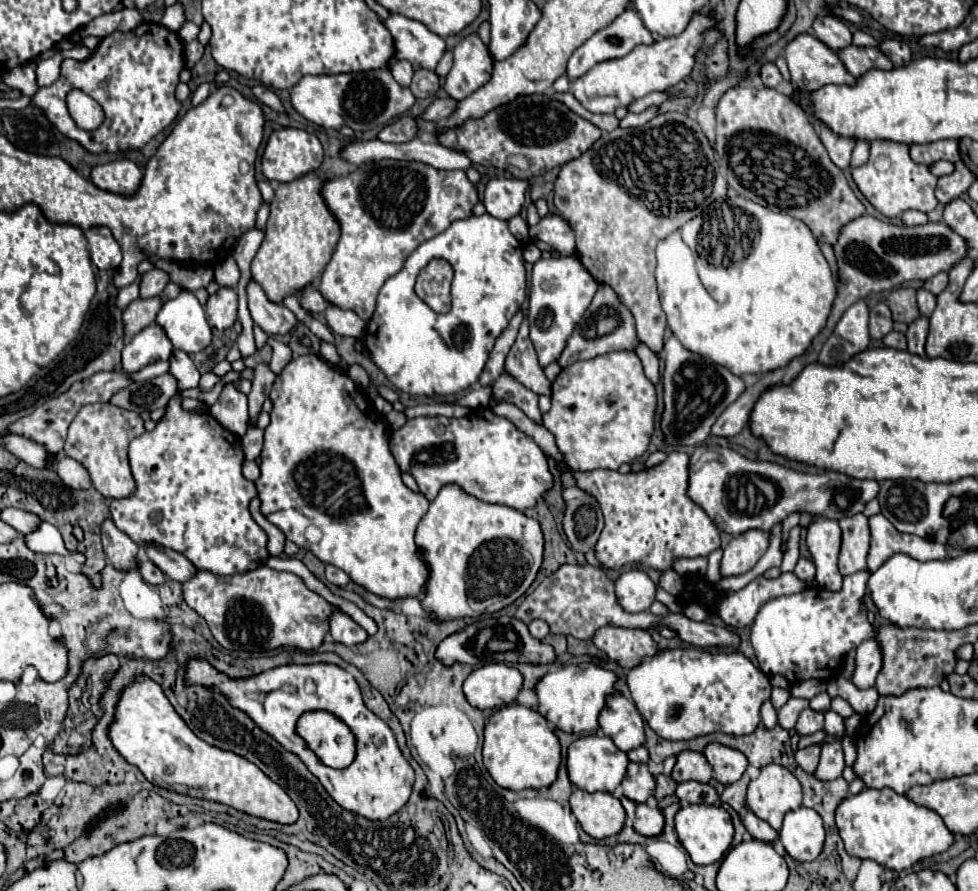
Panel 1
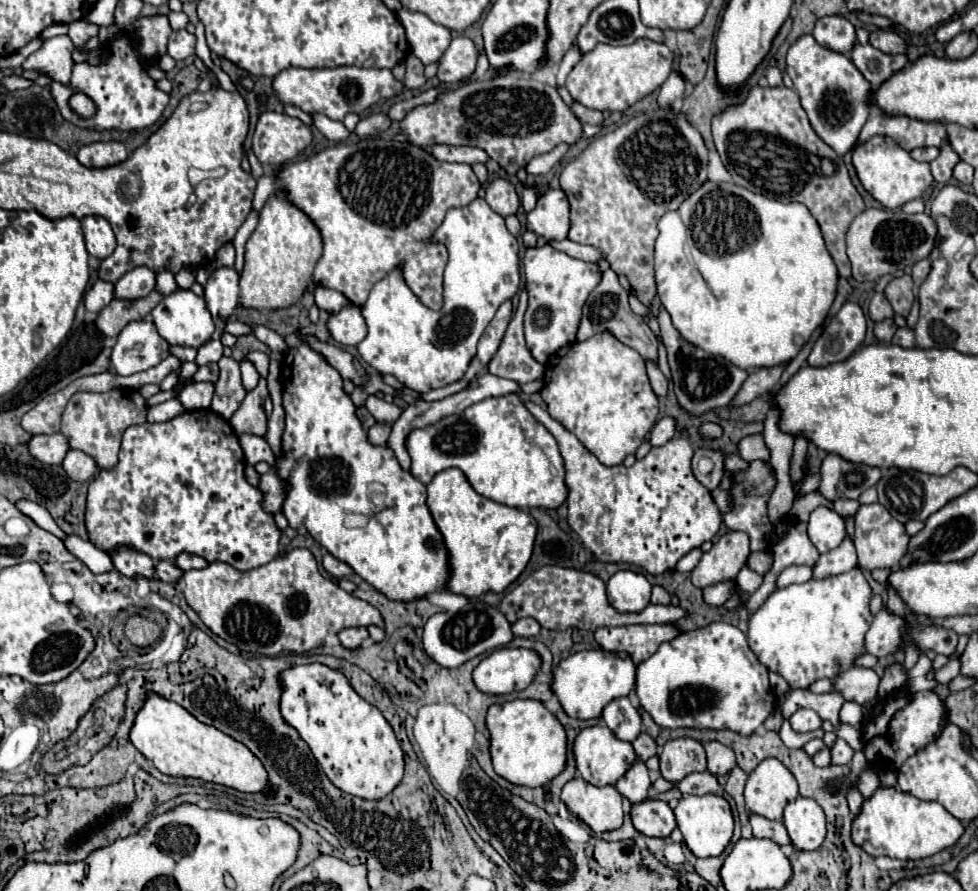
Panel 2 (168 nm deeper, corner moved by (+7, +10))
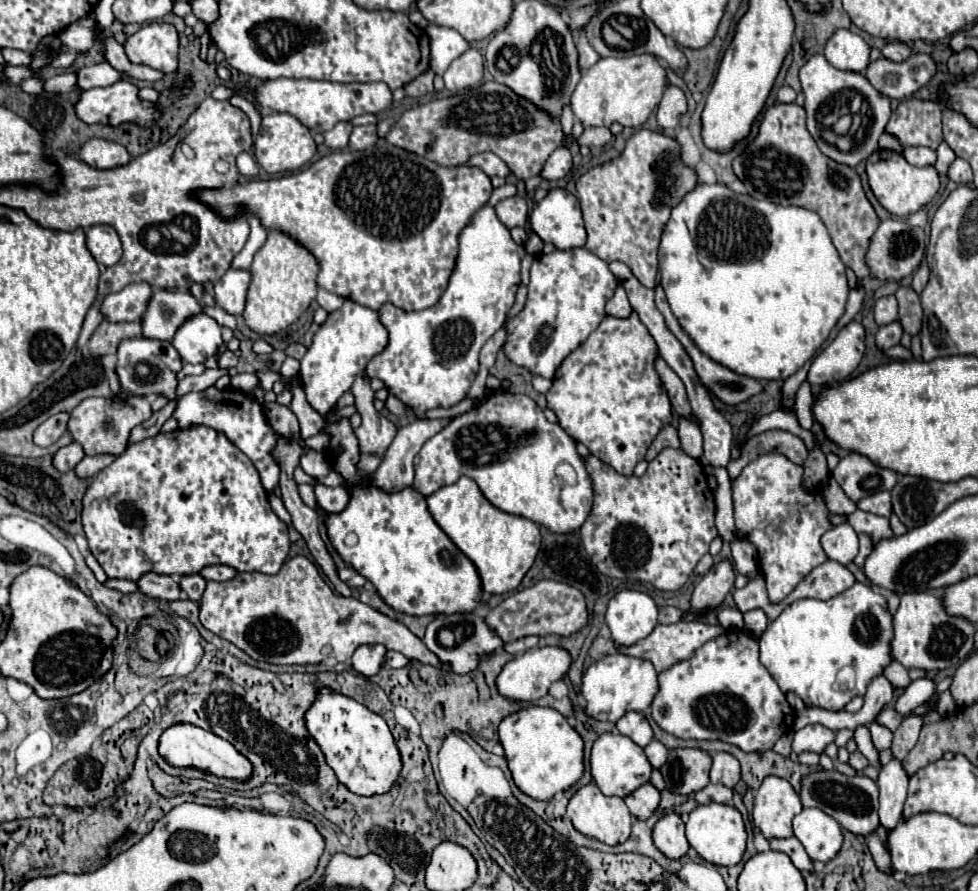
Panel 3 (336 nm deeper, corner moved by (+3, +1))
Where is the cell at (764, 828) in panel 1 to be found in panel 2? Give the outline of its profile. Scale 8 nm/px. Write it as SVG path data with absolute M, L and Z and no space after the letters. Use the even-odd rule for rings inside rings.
M749 814L749 822L753 826L755 838L769 838L777 844L789 844L791 842L781 820L769 820L769 818L763 818L757 814Z

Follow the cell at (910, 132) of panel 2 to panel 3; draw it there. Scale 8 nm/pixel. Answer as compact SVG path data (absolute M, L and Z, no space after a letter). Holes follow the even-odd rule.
M907 99L891 115L887 133L901 139L903 147L925 145L937 149L941 135L941 105L927 99Z

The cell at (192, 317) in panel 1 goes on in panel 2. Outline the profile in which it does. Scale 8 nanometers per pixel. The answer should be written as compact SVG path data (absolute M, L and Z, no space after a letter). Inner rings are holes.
M175 290L171 294L167 294L151 312L151 318L153 318L153 324L157 328L157 332L169 342L169 344L179 344L179 346L193 346L193 348L199 348L203 346L215 326L213 326L213 320L211 320L211 314L207 312L207 306L205 306L205 300L195 296L191 290Z

